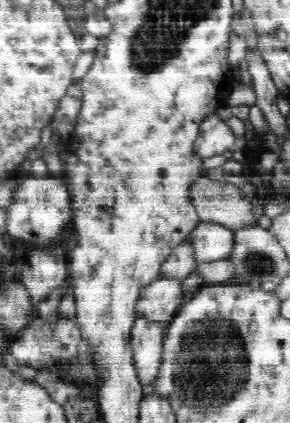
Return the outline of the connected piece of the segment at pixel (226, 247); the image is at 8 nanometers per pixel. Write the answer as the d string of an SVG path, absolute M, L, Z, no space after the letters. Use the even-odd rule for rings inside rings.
M199 221L186 239L196 264L225 259L234 245L233 231L214 222Z

